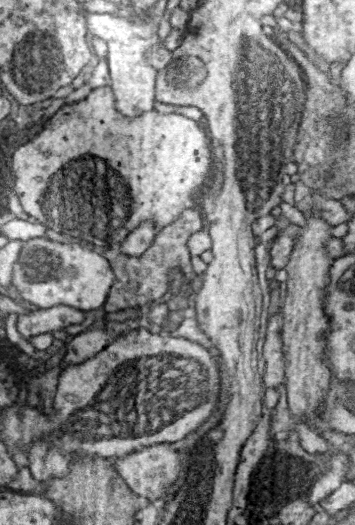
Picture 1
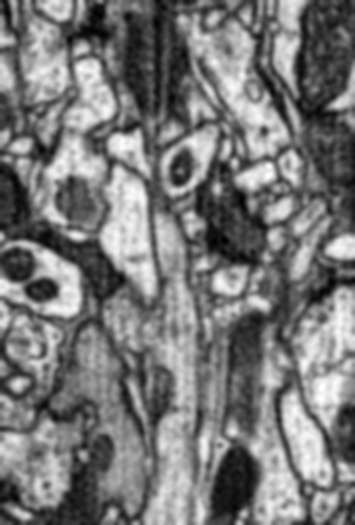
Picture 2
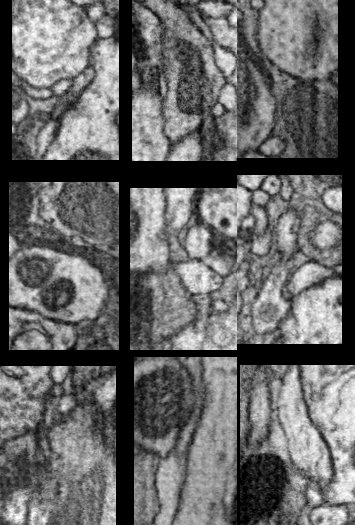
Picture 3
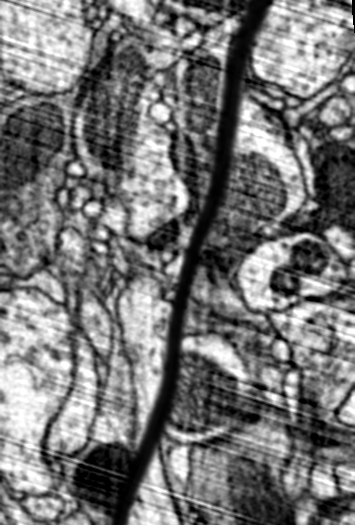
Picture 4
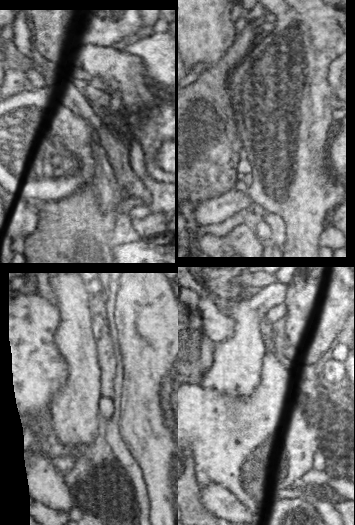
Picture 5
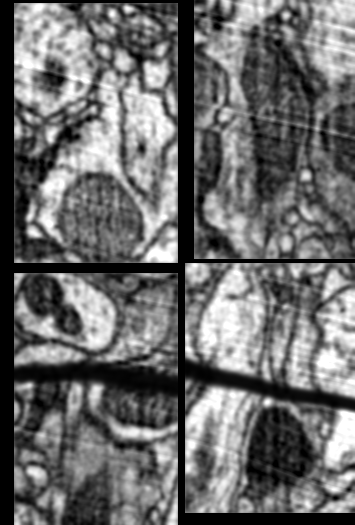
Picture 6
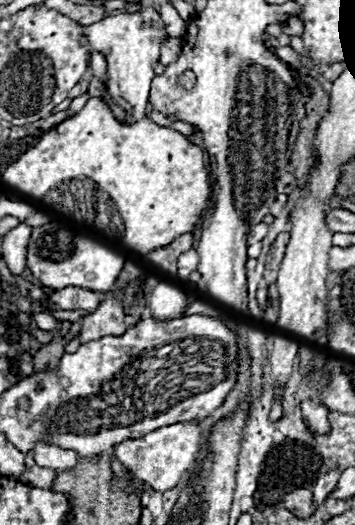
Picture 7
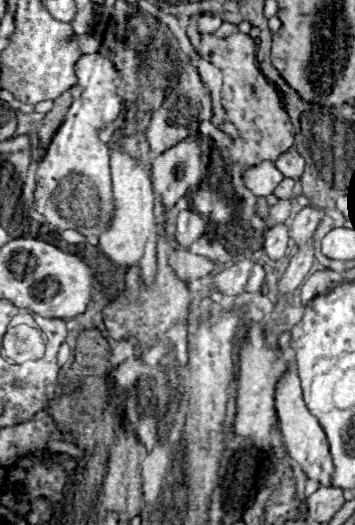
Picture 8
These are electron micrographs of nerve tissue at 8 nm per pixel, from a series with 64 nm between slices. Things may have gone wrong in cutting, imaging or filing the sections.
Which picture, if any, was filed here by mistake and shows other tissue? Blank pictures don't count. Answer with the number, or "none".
none

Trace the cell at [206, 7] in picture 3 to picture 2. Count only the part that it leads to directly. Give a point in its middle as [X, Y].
[215, 17]

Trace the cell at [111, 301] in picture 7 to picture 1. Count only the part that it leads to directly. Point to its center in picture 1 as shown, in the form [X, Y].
[85, 346]

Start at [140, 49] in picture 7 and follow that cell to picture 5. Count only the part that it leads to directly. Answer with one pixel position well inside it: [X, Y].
[235, 373]

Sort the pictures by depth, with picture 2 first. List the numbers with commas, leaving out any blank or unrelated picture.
2, 8, 3, 4, 6, 5, 1, 7

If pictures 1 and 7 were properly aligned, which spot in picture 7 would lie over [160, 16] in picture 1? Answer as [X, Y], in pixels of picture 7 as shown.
[157, 22]

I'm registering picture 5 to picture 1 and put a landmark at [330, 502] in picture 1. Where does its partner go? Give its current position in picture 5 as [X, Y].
[53, 517]

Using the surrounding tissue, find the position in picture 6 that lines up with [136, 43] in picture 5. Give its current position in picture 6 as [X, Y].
[23, 337]

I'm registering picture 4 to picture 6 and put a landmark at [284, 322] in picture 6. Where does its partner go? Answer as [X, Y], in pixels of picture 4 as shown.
[98, 320]

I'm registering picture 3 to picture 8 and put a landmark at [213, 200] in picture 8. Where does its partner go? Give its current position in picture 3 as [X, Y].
[225, 212]

